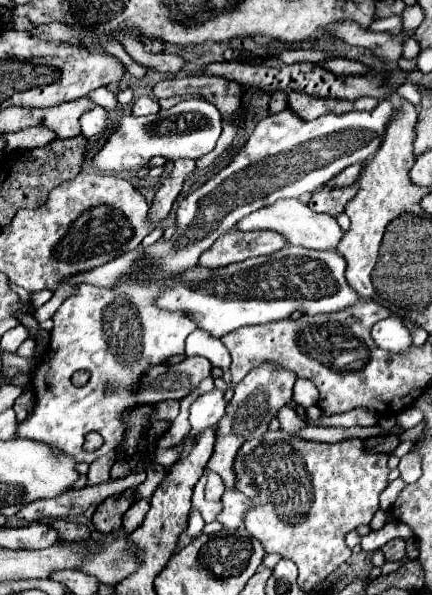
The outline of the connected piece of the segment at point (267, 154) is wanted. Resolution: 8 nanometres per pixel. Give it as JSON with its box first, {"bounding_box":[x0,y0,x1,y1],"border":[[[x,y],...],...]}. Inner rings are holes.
{"bounding_box":[17,100,397,462],"border":[[[383,100],[371,112],[349,112],[341,116],[325,114],[311,122],[303,122],[291,110],[263,118],[255,126],[251,138],[221,172],[179,200],[175,210],[177,230],[173,238],[155,242],[143,250],[141,272],[145,272],[145,278],[121,276],[111,288],[81,284],[55,312],[49,354],[41,362],[43,370],[39,376],[33,376],[37,404],[33,412],[17,424],[17,436],[57,446],[73,454],[79,462],[93,462],[115,450],[125,432],[121,416],[135,408],[133,386],[137,386],[141,374],[153,364],[183,354],[185,338],[197,328],[185,312],[157,308],[157,296],[171,288],[183,272],[197,266],[199,256],[209,250],[219,236],[233,230],[243,216],[271,206],[281,198],[307,196],[347,166],[371,158],[381,144],[385,126],[395,110],[397,106],[393,102]],[[77,370],[91,372],[91,378],[83,388],[71,384],[71,376]],[[107,384],[115,384],[113,394],[105,392]],[[93,430],[99,432],[105,442],[99,450],[85,452],[85,434]]]}

